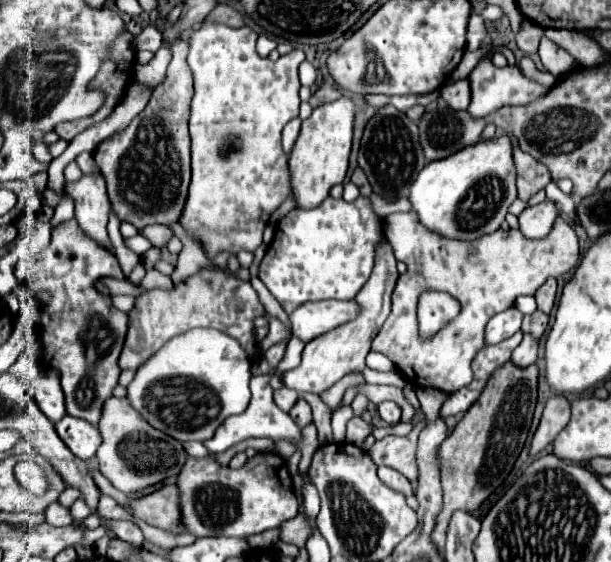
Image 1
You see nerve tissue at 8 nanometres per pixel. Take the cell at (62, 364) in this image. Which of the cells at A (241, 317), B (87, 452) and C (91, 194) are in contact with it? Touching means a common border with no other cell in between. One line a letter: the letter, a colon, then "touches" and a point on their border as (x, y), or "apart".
A: touches (123, 342)
B: touches (81, 419)
C: touches (89, 236)

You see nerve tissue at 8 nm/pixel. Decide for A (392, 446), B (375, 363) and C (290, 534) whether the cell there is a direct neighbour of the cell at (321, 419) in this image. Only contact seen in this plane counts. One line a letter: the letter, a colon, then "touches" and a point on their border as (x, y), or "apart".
A: apart
B: apart
C: apart

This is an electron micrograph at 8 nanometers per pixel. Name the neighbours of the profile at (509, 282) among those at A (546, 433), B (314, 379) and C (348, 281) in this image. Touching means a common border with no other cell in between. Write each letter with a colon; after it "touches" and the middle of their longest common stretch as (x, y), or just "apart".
A: apart
B: touches (388, 315)
C: touches (383, 228)

